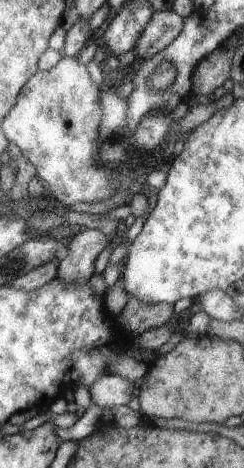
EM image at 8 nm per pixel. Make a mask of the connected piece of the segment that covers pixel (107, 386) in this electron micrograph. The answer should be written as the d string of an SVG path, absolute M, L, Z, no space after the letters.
M120 375L101 376L88 388L93 403L101 408L127 406L132 398L138 396L139 387L135 381Z

